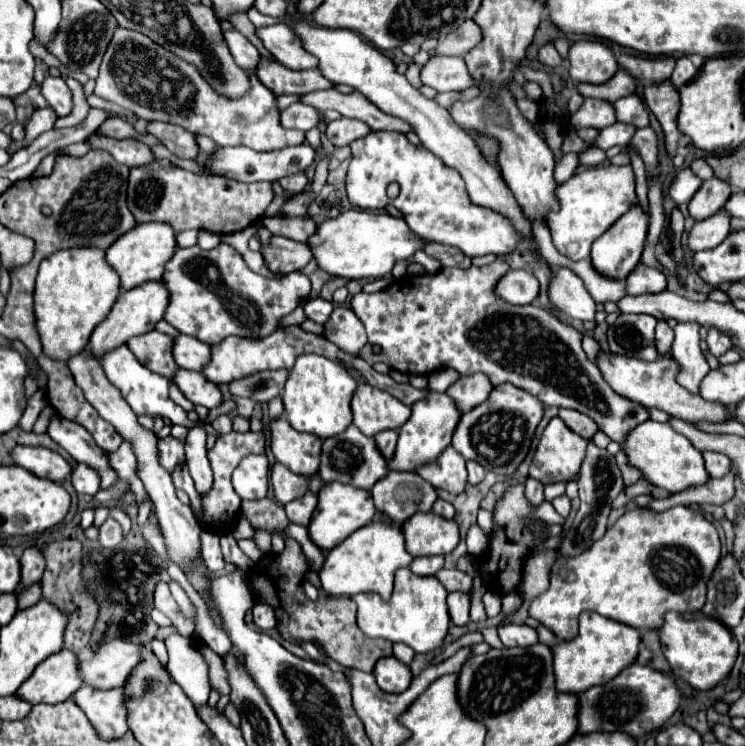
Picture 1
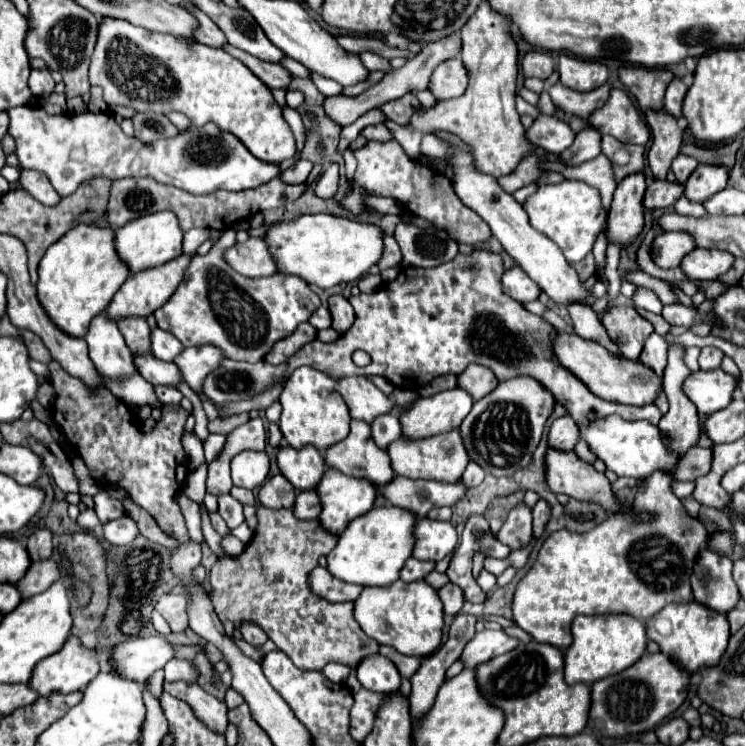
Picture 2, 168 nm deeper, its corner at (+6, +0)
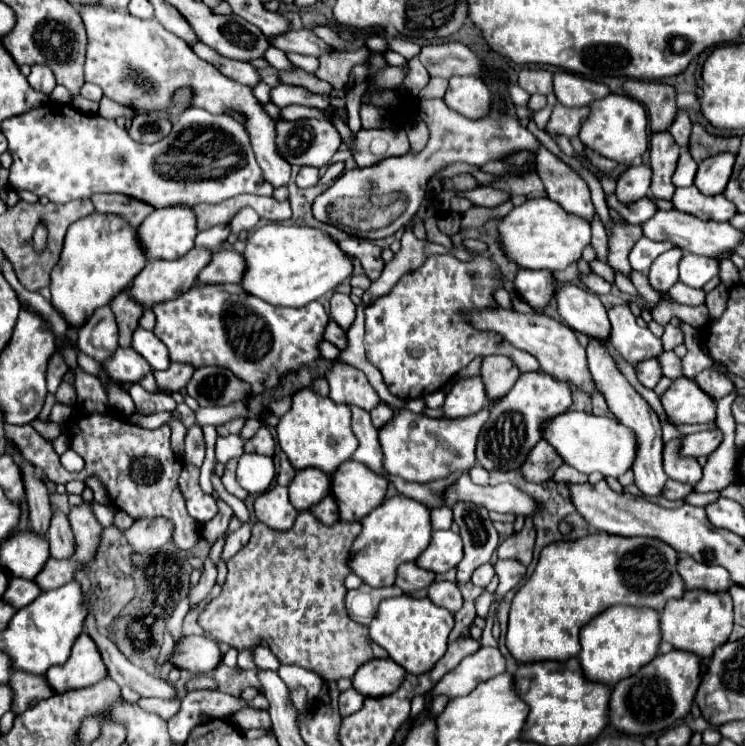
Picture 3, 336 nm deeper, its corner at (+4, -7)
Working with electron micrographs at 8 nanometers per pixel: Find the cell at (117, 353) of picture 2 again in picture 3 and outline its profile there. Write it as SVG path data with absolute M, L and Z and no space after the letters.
M109 306L99 308L91 320L79 330L77 346L83 354L95 358L97 362L105 362L119 348L119 332L115 324L115 316Z

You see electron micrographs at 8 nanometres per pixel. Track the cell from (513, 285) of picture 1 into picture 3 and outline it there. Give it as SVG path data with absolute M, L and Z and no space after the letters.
M519 268L513 286L517 296L533 308L545 308L555 292L553 274L547 270Z

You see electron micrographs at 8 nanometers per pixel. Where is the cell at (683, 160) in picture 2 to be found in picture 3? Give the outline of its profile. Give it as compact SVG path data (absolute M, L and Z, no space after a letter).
M683 150L681 158L677 162L677 170L673 174L673 184L675 186L691 186L695 172L697 172L697 162Z

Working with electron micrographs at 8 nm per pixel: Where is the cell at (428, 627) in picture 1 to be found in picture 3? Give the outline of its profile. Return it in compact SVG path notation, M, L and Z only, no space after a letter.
M401 594L397 598L381 600L377 614L373 616L369 630L371 640L385 648L397 664L411 674L427 672L447 650L447 636L453 628L453 614L431 604L429 598L411 598Z

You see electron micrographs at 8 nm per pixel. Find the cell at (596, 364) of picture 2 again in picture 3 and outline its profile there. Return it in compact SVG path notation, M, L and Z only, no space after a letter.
M497 308L497 310L491 310L491 312L479 312L473 316L471 320L477 328L487 328L487 330L493 330L497 334L501 334L505 340L509 340L513 346L533 354L539 364L541 364L541 370L551 374L555 380L559 382L565 382L569 386L575 386L577 390L593 396L597 394L597 386L593 382L593 376L587 368L587 356L585 356L585 348L579 344L575 332L549 318L549 316L541 316L541 314L521 314L521 312L513 312L513 310L505 310L505 308Z

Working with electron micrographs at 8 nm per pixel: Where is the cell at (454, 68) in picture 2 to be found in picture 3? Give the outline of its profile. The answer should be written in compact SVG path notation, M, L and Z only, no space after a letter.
M451 76L443 100L461 116L483 118L489 114L491 90L479 76Z

